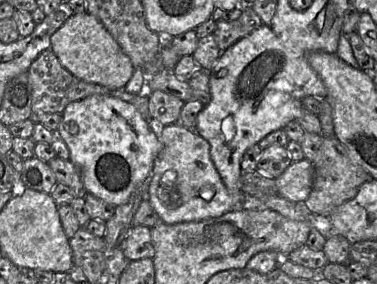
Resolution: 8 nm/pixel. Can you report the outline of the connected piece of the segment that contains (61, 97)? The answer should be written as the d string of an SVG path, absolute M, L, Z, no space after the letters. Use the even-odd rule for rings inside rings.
M51 49L44 50L31 63L28 69L29 82L32 88L32 113L60 113L71 102L82 100L92 95L105 95L123 98L123 90L112 90L101 85L79 80L61 65Z

